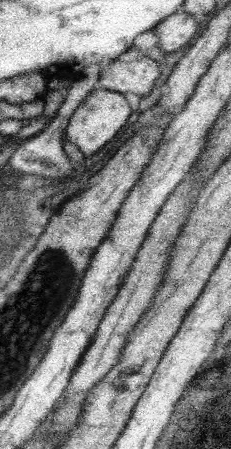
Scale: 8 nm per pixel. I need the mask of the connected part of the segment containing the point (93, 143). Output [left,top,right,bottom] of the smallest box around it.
[64,88,130,157]

